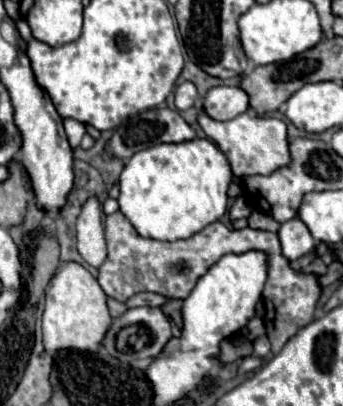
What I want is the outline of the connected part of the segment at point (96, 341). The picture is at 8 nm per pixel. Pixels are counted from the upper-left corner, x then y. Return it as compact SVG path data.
M75 262L65 264L59 274L53 276L45 290L45 312L43 312L43 342L47 352L59 350L81 350L97 352L103 348L103 336L111 328L111 314L107 308L107 294L99 282Z

